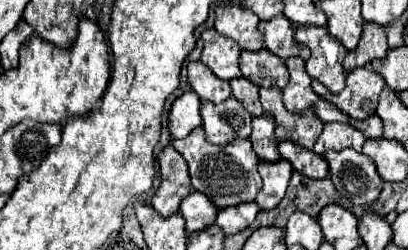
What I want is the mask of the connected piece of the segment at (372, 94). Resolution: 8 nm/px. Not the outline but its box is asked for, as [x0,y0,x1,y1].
[312,66,386,120]

